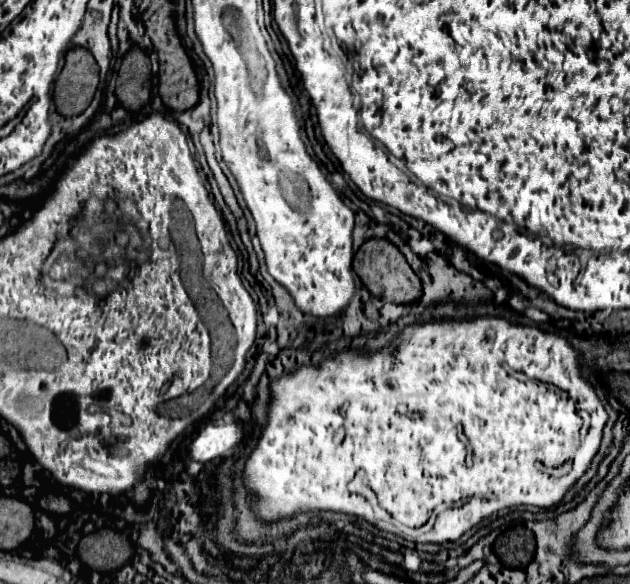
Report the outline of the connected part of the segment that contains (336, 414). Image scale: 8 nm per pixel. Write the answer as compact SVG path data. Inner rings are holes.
M476 318L472 322L432 322L420 326L408 326L400 335L402 344L391 355L396 347L394 342L389 348L383 348L372 354L363 353L359 349L350 348L341 351L330 360L324 360L320 368L304 366L298 368L292 376L280 378L272 382L272 406L270 406L270 420L264 428L258 446L250 454L246 462L244 480L246 486L258 496L256 512L264 520L280 520L284 516L292 516L298 510L334 510L346 512L354 516L362 516L368 522L376 524L386 532L400 534L406 540L414 542L454 542L458 540L470 526L478 524L482 518L498 512L500 508L532 504L540 508L548 508L562 500L564 492L586 472L592 456L598 452L602 428L608 420L608 414L600 400L596 398L594 388L580 376L580 368L576 364L576 352L568 346L568 342L556 334L546 334L542 330L534 330L528 326L512 326L502 318ZM358 482L370 486L378 498L378 506L388 512L388 516L380 516L382 510L376 514L376 508L362 496Z

